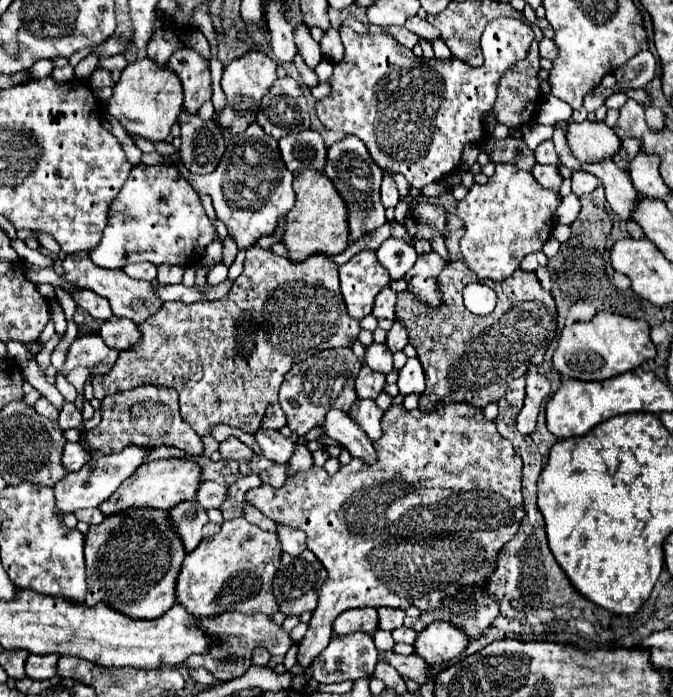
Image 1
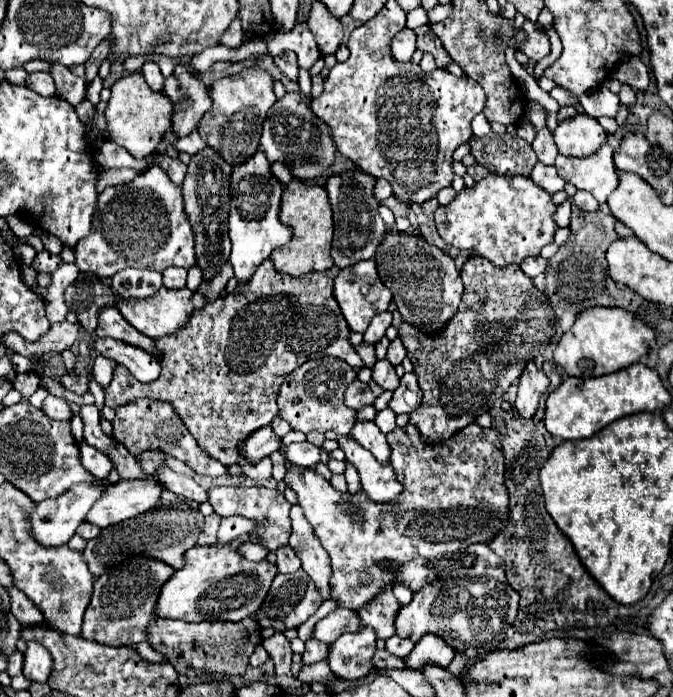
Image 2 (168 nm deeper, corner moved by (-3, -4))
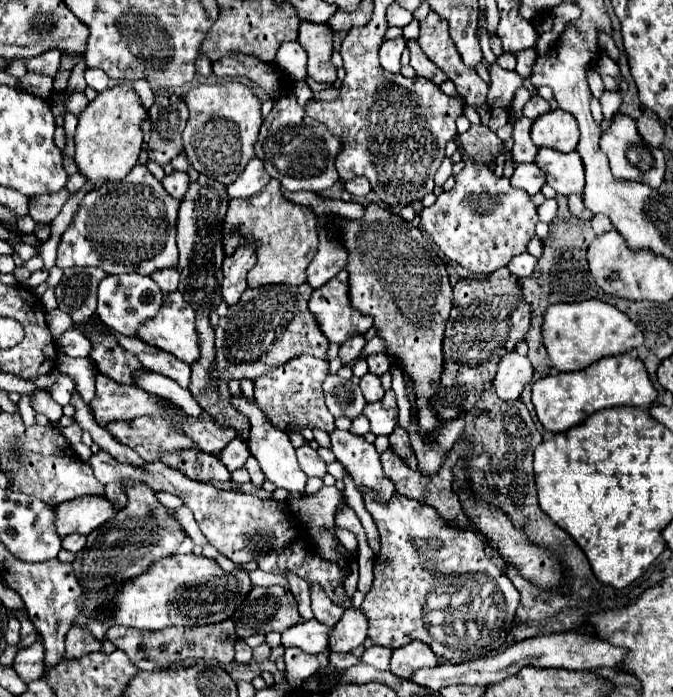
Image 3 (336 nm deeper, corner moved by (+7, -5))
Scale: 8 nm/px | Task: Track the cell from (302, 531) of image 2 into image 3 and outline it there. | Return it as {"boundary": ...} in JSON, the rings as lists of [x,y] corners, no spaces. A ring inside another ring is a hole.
{"boundary":[[[310,585],[310,597],[312,597],[312,611],[314,611],[314,617],[320,621],[320,623],[326,623],[326,625],[336,625],[338,619],[342,617],[344,609],[340,605],[334,605],[330,601],[330,597],[324,593],[324,589],[320,589],[320,585]]]}

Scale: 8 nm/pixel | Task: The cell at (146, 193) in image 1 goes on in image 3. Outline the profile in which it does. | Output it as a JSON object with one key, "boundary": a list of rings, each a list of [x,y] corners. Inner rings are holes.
{"boundary":[[[136,165],[124,179],[104,183],[82,199],[72,221],[74,231],[66,229],[60,239],[56,265],[60,269],[98,267],[108,275],[152,275],[158,269],[176,267],[178,203],[174,197],[168,197],[146,165]]]}

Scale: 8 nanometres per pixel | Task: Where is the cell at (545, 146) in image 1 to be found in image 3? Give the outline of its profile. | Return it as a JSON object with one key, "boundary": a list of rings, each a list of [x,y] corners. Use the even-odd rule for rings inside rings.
{"boundary":[[[520,117],[514,123],[514,147],[512,147],[512,159],[514,163],[532,163],[536,159],[536,145],[530,139],[532,131],[532,119]]]}

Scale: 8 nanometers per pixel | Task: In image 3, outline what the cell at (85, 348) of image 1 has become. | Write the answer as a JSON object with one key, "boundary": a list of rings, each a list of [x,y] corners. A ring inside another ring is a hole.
{"boundary":[[[60,355],[56,361],[58,371],[70,375],[76,383],[78,393],[84,401],[94,399],[94,383],[96,383],[96,365],[92,365],[90,359],[72,359],[68,355]]]}

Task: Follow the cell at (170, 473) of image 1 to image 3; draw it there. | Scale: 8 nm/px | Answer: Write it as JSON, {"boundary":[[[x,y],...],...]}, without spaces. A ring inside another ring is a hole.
{"boundary":[[[76,497],[76,501],[68,501],[64,505],[56,507],[56,529],[58,535],[70,535],[70,533],[82,533],[88,535],[90,531],[94,531],[96,527],[100,527],[102,523],[106,523],[108,519],[112,519],[120,509],[108,499],[108,497]]]}

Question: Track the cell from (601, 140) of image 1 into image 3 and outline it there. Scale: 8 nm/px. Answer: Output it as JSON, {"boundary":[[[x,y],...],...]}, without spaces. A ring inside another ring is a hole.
{"boundary":[[[562,109],[544,113],[532,125],[532,141],[536,143],[536,147],[550,147],[562,153],[570,153],[576,149],[578,139],[580,131],[576,125],[576,117]]]}

